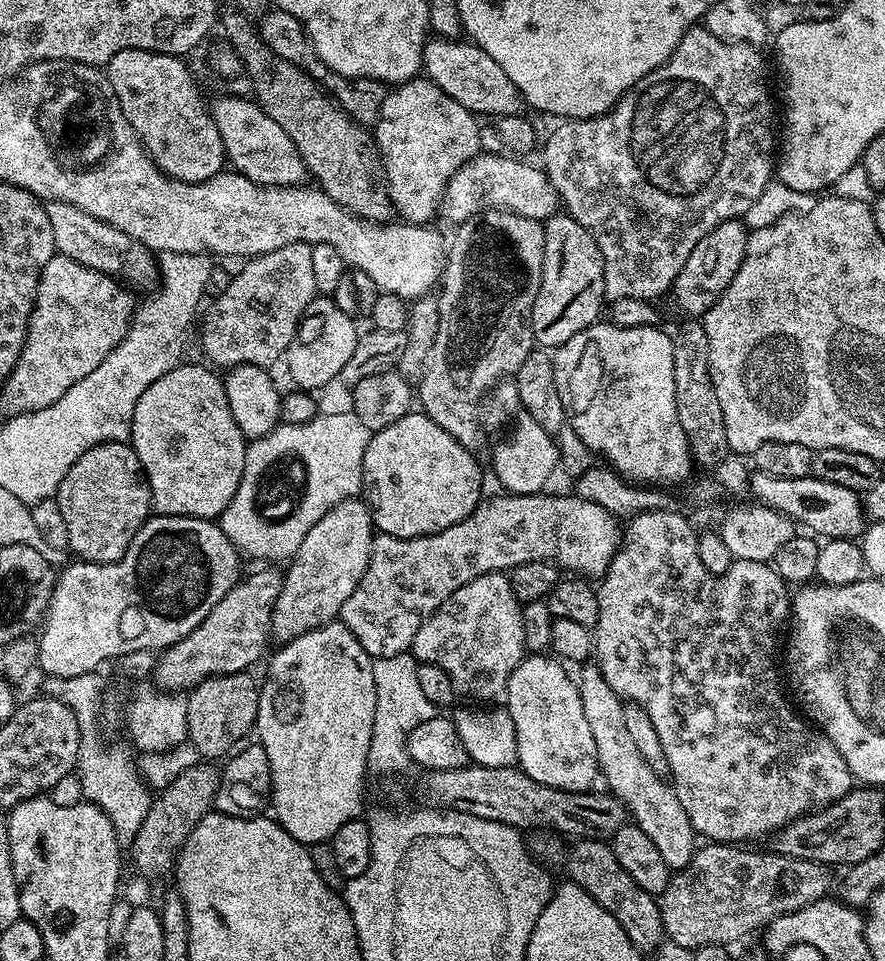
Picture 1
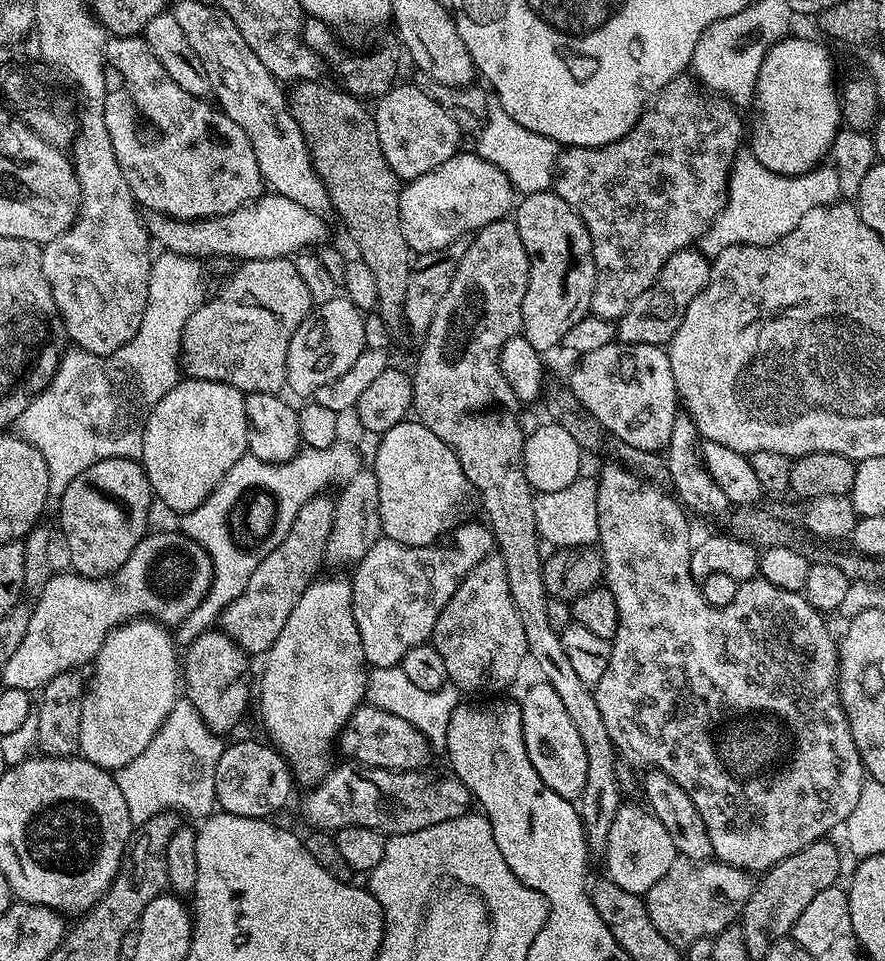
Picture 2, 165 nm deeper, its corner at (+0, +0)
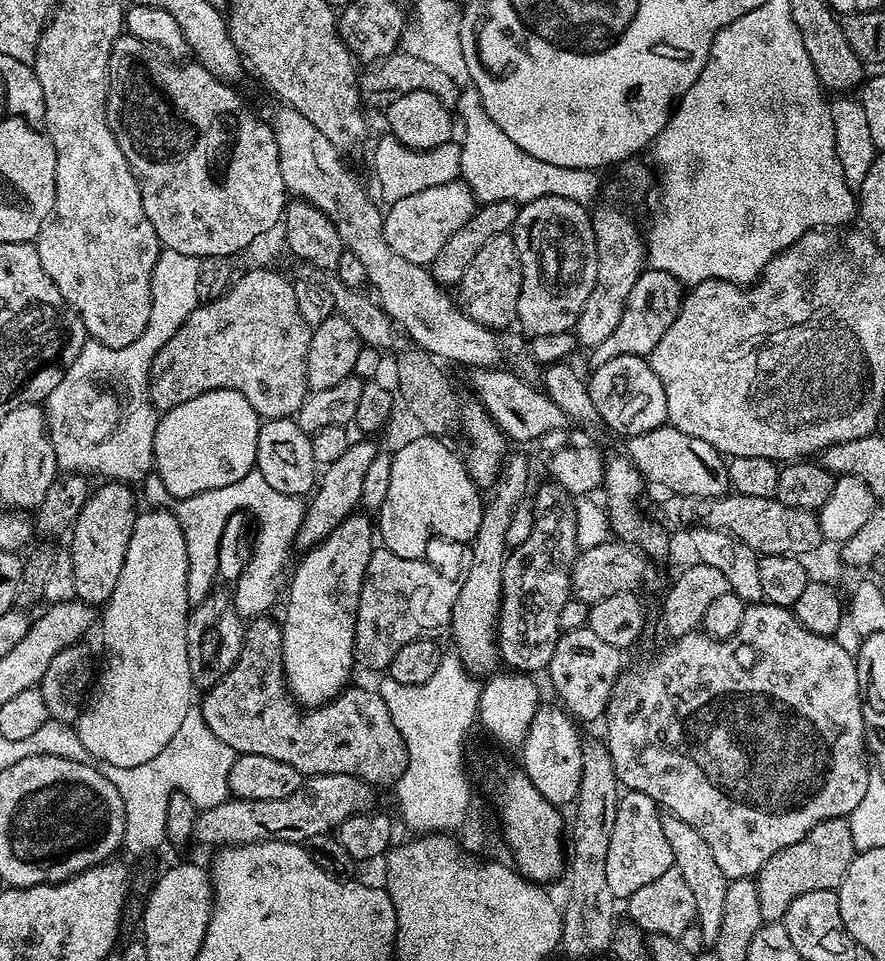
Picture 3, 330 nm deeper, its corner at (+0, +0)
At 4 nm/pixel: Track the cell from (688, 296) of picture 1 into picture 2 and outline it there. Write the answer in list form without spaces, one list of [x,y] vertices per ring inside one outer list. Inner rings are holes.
[[[695,247],[678,250],[666,258],[666,266],[658,274],[656,281],[634,302],[618,321],[618,340],[621,344],[659,344],[667,345],[674,338],[682,318],[686,318],[686,306],[698,298],[698,294],[710,282],[712,266],[709,257]]]

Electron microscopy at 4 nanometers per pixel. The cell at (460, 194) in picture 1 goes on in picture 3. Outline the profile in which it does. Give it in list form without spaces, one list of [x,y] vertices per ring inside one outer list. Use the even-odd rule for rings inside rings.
[[[452,180],[448,184],[430,186],[418,194],[410,194],[410,198],[393,200],[387,207],[384,212],[384,237],[390,250],[394,250],[394,254],[402,254],[406,262],[428,266],[438,250],[442,250],[446,238],[450,238],[458,226],[470,219],[478,207],[478,201],[467,184]]]

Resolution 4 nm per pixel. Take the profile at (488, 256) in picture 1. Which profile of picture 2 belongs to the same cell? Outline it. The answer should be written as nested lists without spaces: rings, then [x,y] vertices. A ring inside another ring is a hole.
[[[505,218],[498,222],[490,222],[469,239],[468,249],[450,282],[450,290],[446,290],[446,298],[438,302],[438,310],[434,314],[434,322],[430,322],[430,330],[423,337],[420,357],[416,360],[416,372],[412,377],[412,412],[419,423],[425,424],[430,431],[438,434],[450,450],[458,458],[462,466],[462,474],[470,478],[474,486],[482,512],[485,512],[486,523],[496,539],[495,551],[506,562],[506,579],[510,582],[510,598],[514,598],[514,610],[518,610],[518,618],[522,618],[522,630],[526,634],[528,656],[536,663],[543,679],[554,686],[558,698],[562,698],[562,706],[566,706],[566,714],[570,714],[570,722],[574,722],[574,730],[578,730],[578,738],[582,738],[582,747],[586,750],[586,786],[578,801],[580,820],[584,824],[584,836],[588,839],[588,847],[593,853],[603,853],[610,826],[614,823],[614,814],[622,803],[620,784],[616,778],[616,759],[618,753],[610,734],[606,734],[606,722],[602,722],[602,714],[598,710],[598,702],[593,689],[578,678],[566,658],[566,650],[562,650],[560,633],[550,626],[546,615],[546,602],[550,599],[546,586],[542,582],[544,556],[540,552],[542,539],[536,529],[534,504],[536,496],[526,478],[524,469],[524,435],[518,426],[518,401],[514,390],[510,390],[510,382],[500,369],[500,352],[510,338],[520,331],[522,322],[522,298],[526,298],[528,285],[528,255],[526,246],[522,246],[522,238],[518,238],[518,226],[515,219]]]

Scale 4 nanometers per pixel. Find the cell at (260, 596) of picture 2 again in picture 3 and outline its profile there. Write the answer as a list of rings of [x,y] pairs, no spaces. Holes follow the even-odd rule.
[[[360,439],[364,440],[358,441],[357,444],[356,441],[349,443],[346,454],[341,454],[334,463],[323,469],[318,480],[318,487],[311,493],[304,509],[300,528],[296,531],[295,547],[297,549],[313,548],[315,544],[327,538],[334,526],[338,526],[345,517],[355,513],[361,507],[362,485],[370,462],[374,462],[378,448],[377,445],[374,446],[368,441],[371,439]]]

